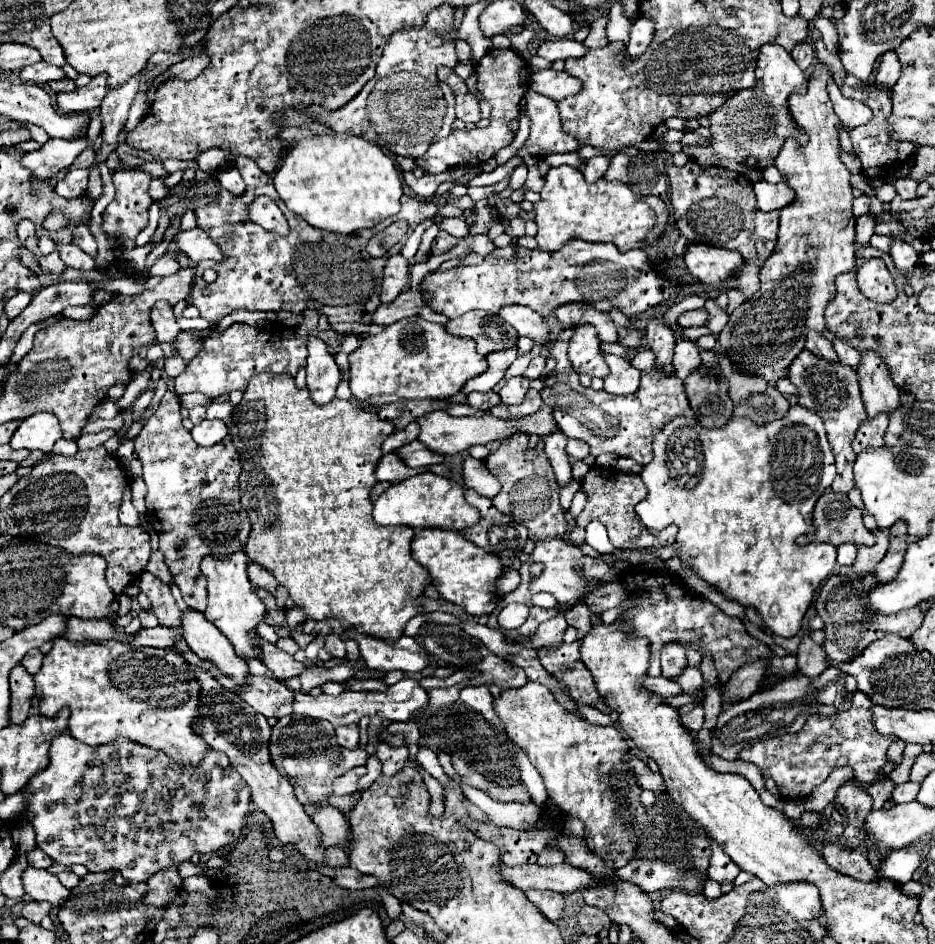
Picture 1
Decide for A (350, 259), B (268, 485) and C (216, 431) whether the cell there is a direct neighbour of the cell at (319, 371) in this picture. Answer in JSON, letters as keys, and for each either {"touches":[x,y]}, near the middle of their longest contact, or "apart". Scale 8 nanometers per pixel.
{"A":"apart","B":{"touches":[314,401]},"C":"apart"}

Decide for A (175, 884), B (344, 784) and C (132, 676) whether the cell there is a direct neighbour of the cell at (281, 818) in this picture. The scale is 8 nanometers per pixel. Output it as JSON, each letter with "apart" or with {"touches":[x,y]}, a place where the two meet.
{"A":"apart","B":"apart","C":{"touches":[196,706]}}

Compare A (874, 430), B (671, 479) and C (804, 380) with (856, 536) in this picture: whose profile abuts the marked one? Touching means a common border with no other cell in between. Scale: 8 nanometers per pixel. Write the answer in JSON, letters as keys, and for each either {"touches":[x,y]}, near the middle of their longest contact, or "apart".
{"A":"apart","B":{"touches":[813,523]},"C":{"touches":[840,492]}}

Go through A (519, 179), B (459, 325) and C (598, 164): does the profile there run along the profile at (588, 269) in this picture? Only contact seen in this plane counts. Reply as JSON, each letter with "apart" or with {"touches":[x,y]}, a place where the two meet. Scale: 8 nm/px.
{"A":"apart","B":{"touches":[471,310]},"C":"apart"}

